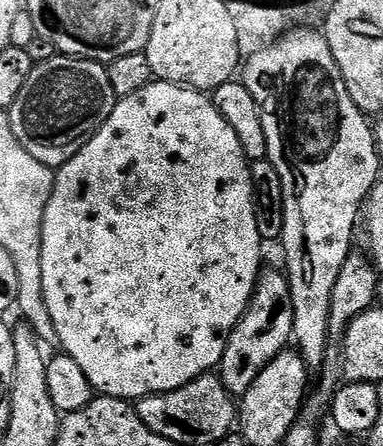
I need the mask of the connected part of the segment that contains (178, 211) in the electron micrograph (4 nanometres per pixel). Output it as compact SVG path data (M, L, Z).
M153 81L141 93L116 102L109 121L88 141L85 149L77 153L63 167L58 168L53 193L45 209L41 229L41 285L45 285L45 305L53 317L54 338L59 339L62 350L81 369L99 395L114 399L138 401L146 395L165 393L189 385L197 377L214 372L223 360L227 339L251 306L263 263L265 241L257 233L255 216L255 190L251 184L251 163L237 141L237 133L229 129L229 121L221 117L214 102L204 92L177 83Z

